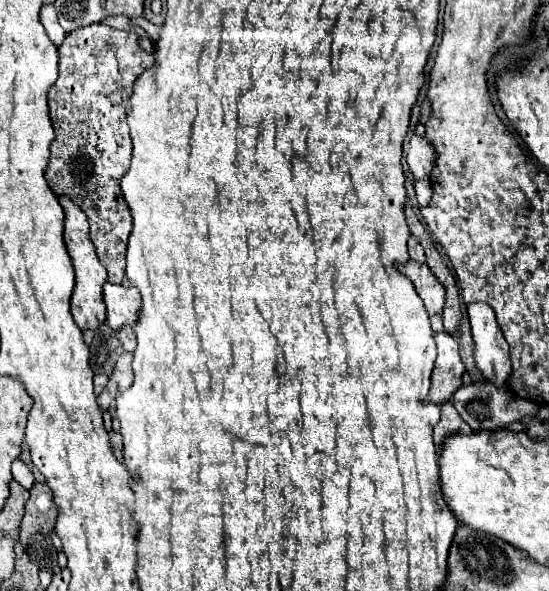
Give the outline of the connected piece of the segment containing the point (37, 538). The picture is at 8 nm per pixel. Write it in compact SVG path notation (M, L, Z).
M34 482L20 526L20 542L36 564L56 564L56 548L48 536L54 528L56 516L58 508L50 486Z

